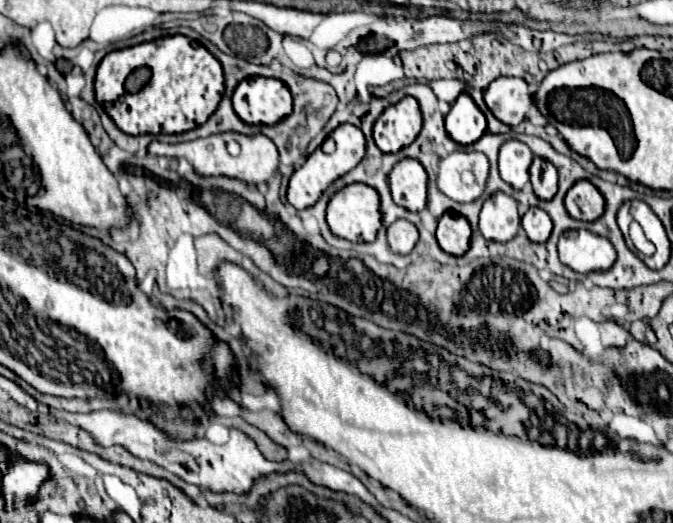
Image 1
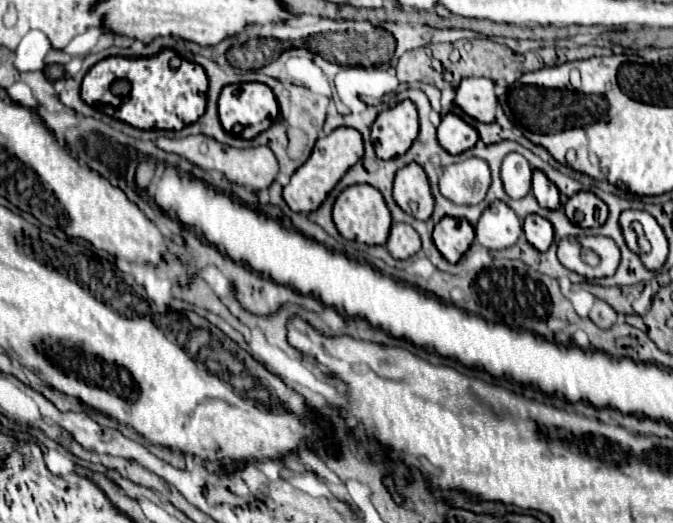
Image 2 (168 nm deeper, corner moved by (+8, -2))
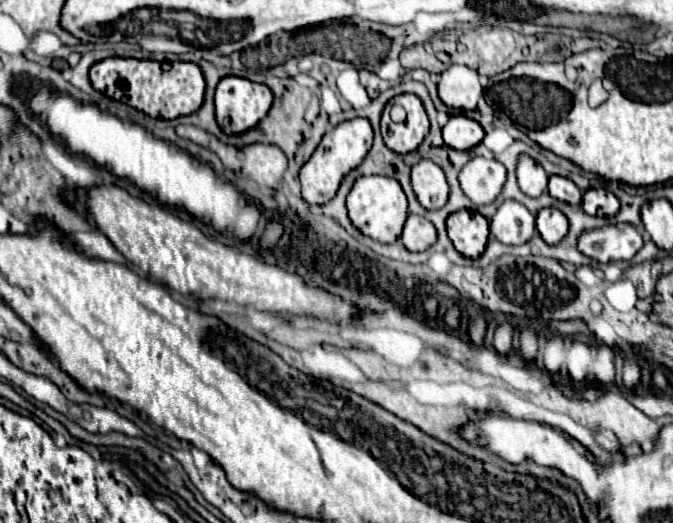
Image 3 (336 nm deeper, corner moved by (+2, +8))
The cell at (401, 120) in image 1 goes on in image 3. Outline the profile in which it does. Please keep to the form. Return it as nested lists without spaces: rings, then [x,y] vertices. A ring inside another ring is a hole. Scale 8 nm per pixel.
[[[400,94],[400,96],[394,96],[386,104],[386,108],[382,112],[382,136],[390,150],[394,150],[398,154],[408,154],[408,152],[416,150],[422,144],[422,140],[426,138],[428,130],[430,130],[430,122],[428,122],[428,116],[426,116],[424,106],[418,96]],[[394,104],[400,104],[406,110],[406,114],[408,114],[406,122],[396,124],[390,120],[390,108]]]

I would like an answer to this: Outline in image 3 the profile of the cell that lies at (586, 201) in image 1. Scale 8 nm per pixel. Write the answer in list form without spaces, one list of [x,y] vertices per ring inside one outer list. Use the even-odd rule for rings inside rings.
[[[592,188],[584,192],[584,200],[582,206],[588,214],[592,216],[602,216],[602,218],[610,218],[620,210],[620,202],[612,192],[606,192],[604,188]]]

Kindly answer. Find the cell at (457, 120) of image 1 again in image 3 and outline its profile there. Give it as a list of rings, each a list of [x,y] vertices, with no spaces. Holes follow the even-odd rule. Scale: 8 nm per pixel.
[[[462,114],[452,116],[448,124],[442,128],[444,142],[454,150],[470,150],[472,146],[480,144],[484,138],[484,130],[476,120],[470,120]]]

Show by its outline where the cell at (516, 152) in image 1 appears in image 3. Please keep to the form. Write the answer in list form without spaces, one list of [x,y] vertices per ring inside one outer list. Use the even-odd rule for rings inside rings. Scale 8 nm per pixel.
[[[528,156],[520,158],[516,176],[518,176],[520,190],[530,198],[538,198],[542,192],[548,190],[548,174],[544,172],[544,168],[538,162],[534,162]]]

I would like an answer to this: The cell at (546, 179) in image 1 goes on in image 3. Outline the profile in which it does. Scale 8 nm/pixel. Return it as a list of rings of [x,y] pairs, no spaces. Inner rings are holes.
[[[550,176],[550,184],[548,184],[548,192],[552,198],[562,200],[566,204],[582,204],[582,192],[578,190],[578,186],[562,176]]]

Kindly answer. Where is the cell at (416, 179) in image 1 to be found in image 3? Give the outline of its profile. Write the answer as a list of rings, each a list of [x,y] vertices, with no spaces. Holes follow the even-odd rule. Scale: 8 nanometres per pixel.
[[[420,160],[412,168],[412,188],[416,192],[418,202],[426,210],[438,210],[448,200],[448,182],[440,166],[436,166],[432,160]]]

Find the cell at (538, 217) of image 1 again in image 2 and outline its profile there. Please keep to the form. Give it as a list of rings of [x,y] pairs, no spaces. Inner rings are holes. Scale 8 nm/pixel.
[[[530,214],[526,216],[524,220],[524,234],[526,234],[526,240],[540,252],[548,250],[548,246],[552,244],[552,236],[554,236],[554,230],[552,230],[552,224],[538,216],[538,214]]]

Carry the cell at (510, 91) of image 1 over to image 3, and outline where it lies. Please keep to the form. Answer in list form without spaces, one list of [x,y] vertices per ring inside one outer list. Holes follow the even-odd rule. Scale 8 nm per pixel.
[[[452,64],[438,78],[438,96],[448,108],[476,110],[476,102],[482,98],[482,94],[484,88],[472,68]]]

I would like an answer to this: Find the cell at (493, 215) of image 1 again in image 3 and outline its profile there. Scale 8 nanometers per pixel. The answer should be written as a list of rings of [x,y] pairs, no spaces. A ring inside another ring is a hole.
[[[506,200],[490,220],[490,232],[502,244],[526,244],[536,232],[536,218],[516,200]]]

